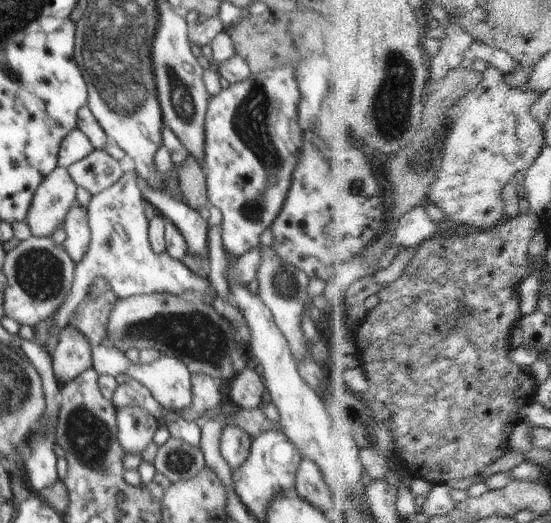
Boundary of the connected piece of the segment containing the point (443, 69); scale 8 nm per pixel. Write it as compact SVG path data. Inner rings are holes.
M453 22L446 33L448 37L443 40L443 50L440 52L440 56L429 60L432 71L431 79L434 82L440 80L444 82L452 70L460 68L464 58L469 53L469 49L475 43L471 34L457 23Z

